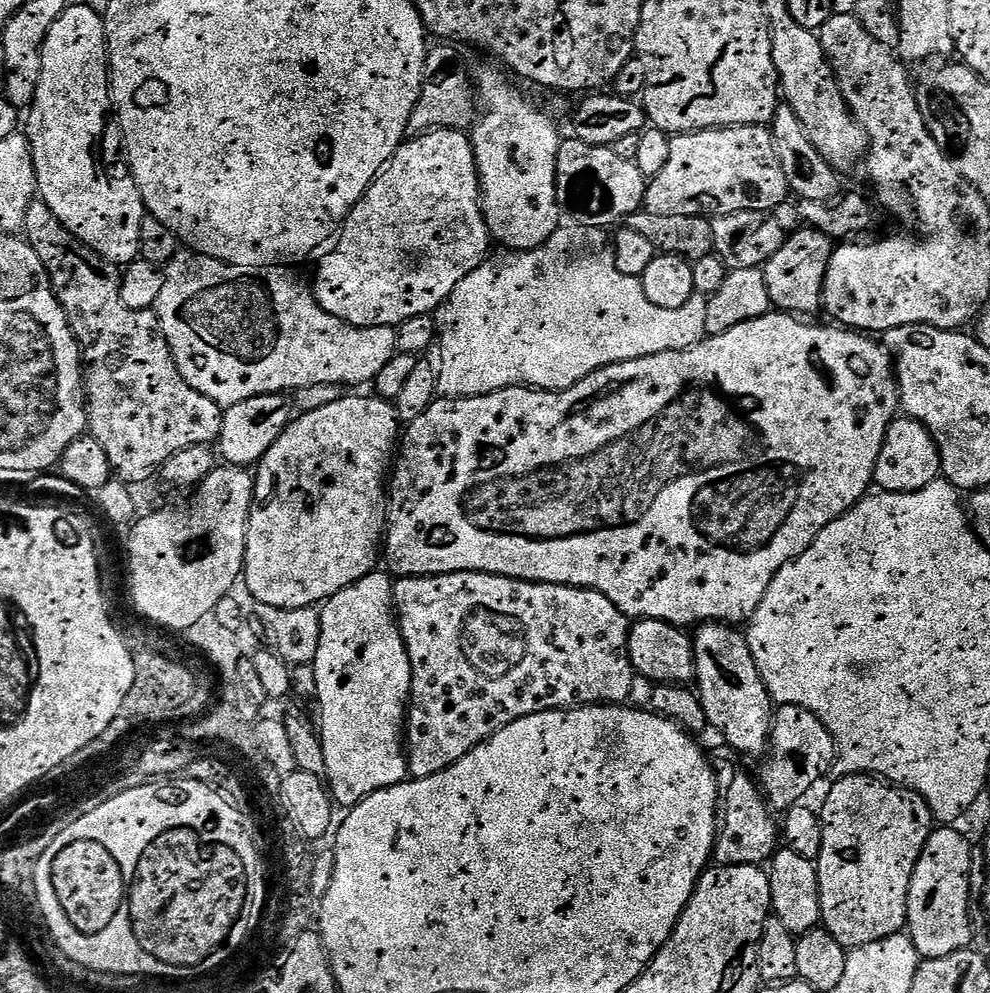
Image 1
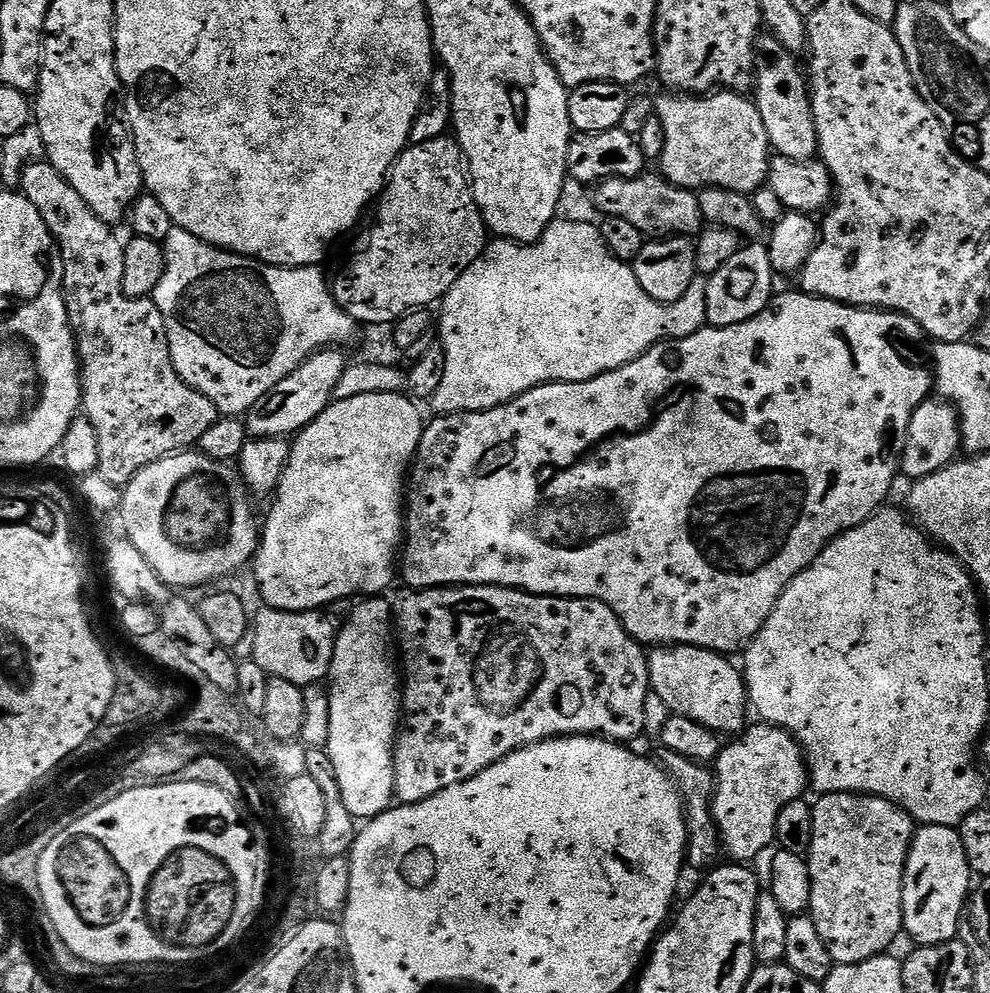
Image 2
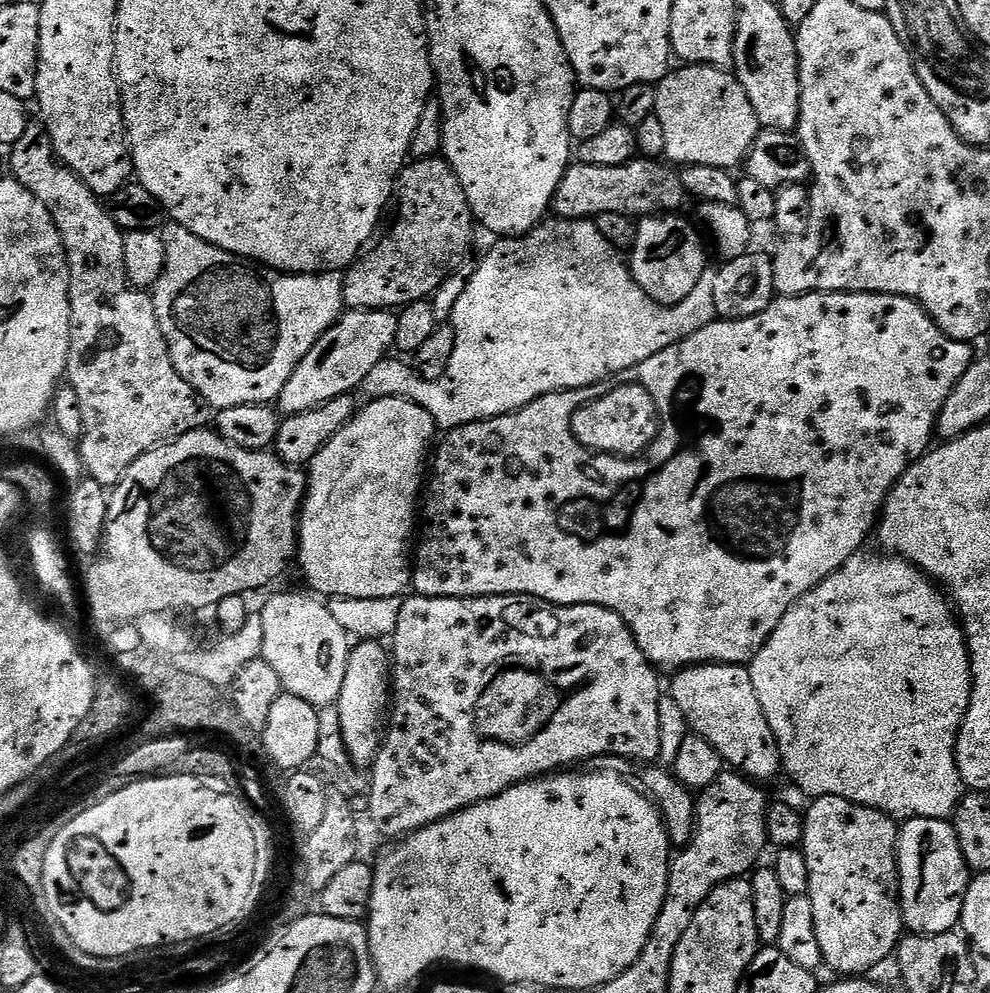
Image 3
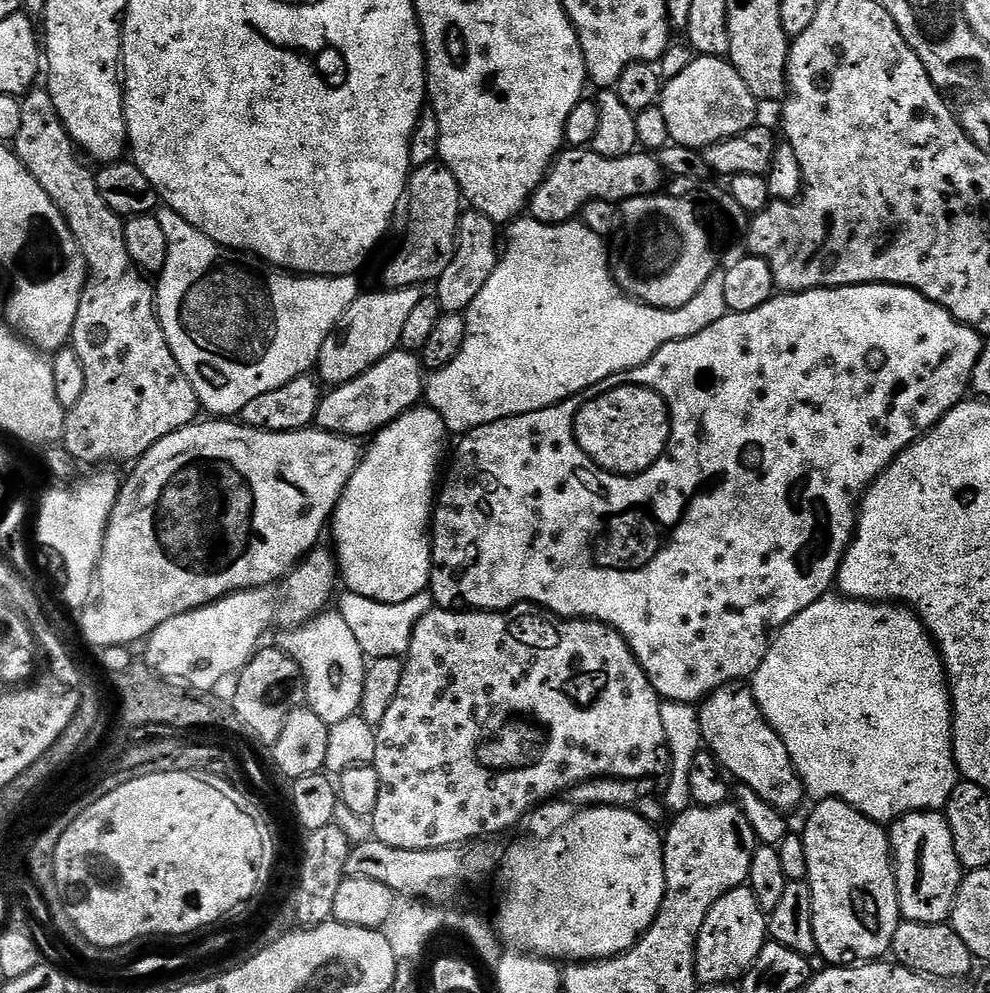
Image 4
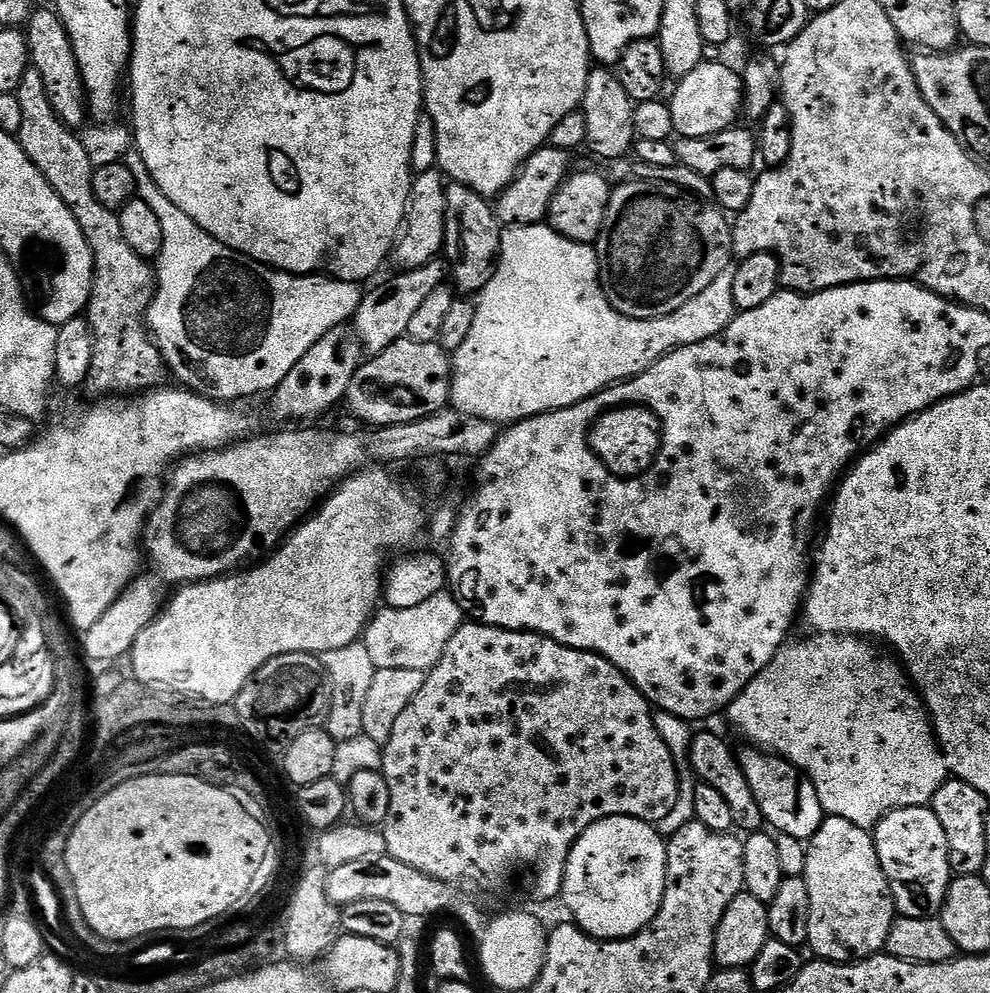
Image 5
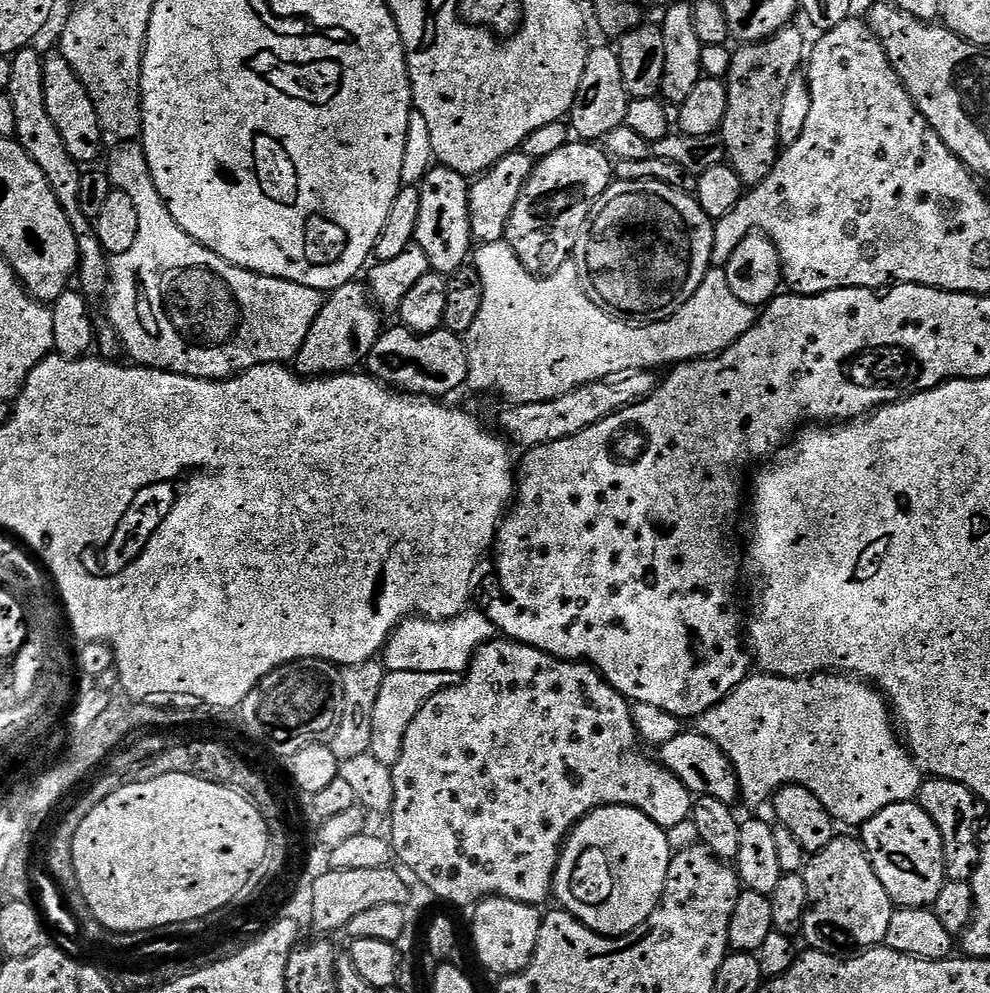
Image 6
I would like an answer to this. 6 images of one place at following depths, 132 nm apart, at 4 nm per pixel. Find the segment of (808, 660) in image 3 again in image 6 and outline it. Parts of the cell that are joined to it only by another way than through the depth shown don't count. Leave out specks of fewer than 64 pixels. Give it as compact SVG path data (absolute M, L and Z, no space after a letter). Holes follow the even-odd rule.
M749 674L725 700L718 702L718 706L714 706L701 714L695 721L694 728L706 738L713 740L730 758L730 762L740 779L743 803L767 805L775 796L776 791L784 787L785 784L801 784L803 788L810 790L810 794L814 794L814 798L818 798L818 802L822 802L822 806L826 806L826 810L833 820L841 825L856 824L856 826L863 826L870 818L874 818L874 814L886 810L886 806L915 801L920 794L922 769L902 743L901 737L898 735L897 725L894 723L894 713L884 693L871 683L860 678L853 678L848 674L817 674L798 677Z

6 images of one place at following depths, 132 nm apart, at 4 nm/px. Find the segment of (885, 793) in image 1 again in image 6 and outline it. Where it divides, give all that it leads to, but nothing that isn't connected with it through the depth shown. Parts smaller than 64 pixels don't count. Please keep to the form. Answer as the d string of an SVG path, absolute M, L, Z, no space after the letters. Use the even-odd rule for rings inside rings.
M844 834L837 835L836 839L830 842L830 846L826 846L820 852L811 853L810 859L805 863L802 875L806 882L806 890L808 891L808 913L804 916L802 933L810 938L810 946L813 950L832 954L837 950L840 950L836 948L856 948L852 950L867 950L883 945L884 939L886 938L886 929L890 927L890 918L894 911L894 905L892 899L886 894L886 886L882 886L882 882L878 878L878 874L870 862L867 850L857 837L855 840L852 836L844 836Z

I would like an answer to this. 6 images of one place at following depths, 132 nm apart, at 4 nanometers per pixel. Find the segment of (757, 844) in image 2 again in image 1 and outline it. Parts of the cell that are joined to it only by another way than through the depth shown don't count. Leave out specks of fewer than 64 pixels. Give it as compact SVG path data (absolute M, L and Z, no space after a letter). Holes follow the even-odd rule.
M779 705L772 717L772 738L768 742L768 751L766 753L768 765L761 770L760 776L758 775L759 787L762 789L769 805L777 813L783 814L789 808L793 808L796 804L801 803L805 799L804 795L827 772L831 773L833 771L836 757L836 743L834 742L834 738L830 734L830 730L826 730L826 726L816 715L802 706Z

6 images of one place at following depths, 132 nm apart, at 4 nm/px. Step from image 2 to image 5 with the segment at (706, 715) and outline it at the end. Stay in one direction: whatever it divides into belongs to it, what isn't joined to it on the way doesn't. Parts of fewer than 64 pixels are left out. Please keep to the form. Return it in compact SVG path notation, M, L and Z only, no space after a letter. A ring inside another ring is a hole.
M755 746L745 749L741 756L739 753L738 763L742 774L746 774L746 782L750 782L750 791L758 802L758 810L762 810L765 825L776 834L790 834L790 838L805 842L811 840L826 819L822 802L818 802L818 790L814 790L814 782L810 782L808 776L801 774L782 756L769 754Z

